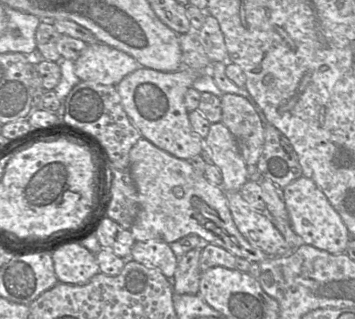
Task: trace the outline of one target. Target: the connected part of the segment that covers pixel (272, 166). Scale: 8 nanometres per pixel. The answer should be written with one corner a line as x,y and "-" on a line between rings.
254,105
265,133
262,153
257,162
257,170
280,188
303,176
298,156
289,139
266,119
262,109

